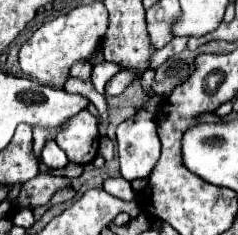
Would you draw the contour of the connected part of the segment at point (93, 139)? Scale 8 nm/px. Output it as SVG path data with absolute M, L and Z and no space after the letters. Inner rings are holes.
M81 110L81 114L73 116L65 130L57 134L57 144L67 152L69 162L73 164L89 164L95 160L99 150L99 132L97 118L89 110Z

